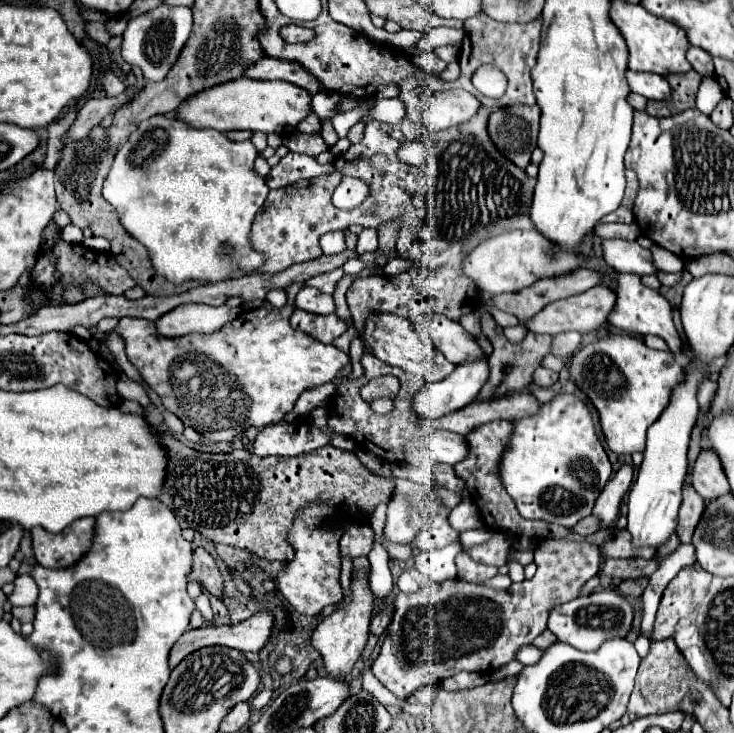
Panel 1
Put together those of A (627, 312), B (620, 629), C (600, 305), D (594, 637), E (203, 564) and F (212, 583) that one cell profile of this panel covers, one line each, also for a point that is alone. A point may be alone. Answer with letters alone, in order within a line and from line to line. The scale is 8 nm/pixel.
A
B D
C
E F

